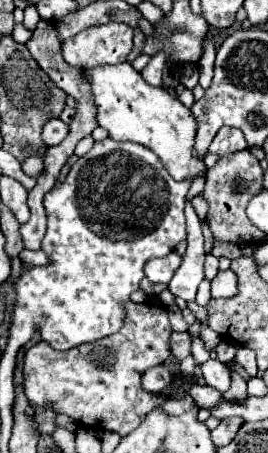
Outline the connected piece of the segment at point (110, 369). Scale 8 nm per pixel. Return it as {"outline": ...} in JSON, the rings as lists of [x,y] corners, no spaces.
{"outline":[[[125,303],[125,321],[117,335],[109,335],[97,343],[77,347],[73,351],[53,351],[49,343],[41,341],[33,345],[25,355],[25,395],[29,399],[29,405],[43,413],[47,409],[53,409],[55,413],[67,413],[77,423],[83,423],[85,427],[93,431],[117,431],[121,437],[129,435],[143,419],[145,415],[165,401],[161,395],[153,395],[141,389],[141,373],[145,369],[161,365],[171,355],[169,353],[169,337],[171,337],[171,325],[167,319],[167,309],[163,305],[155,303]]]}

